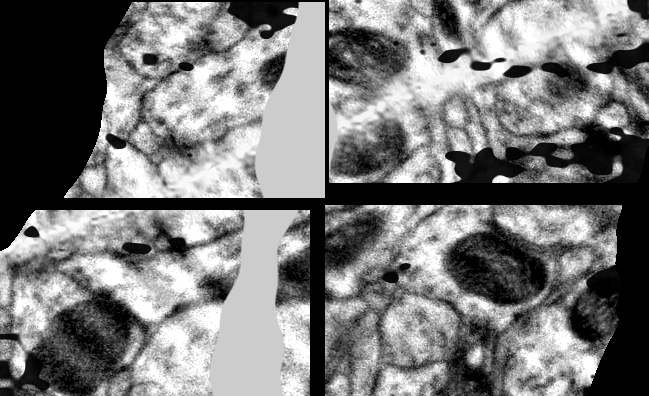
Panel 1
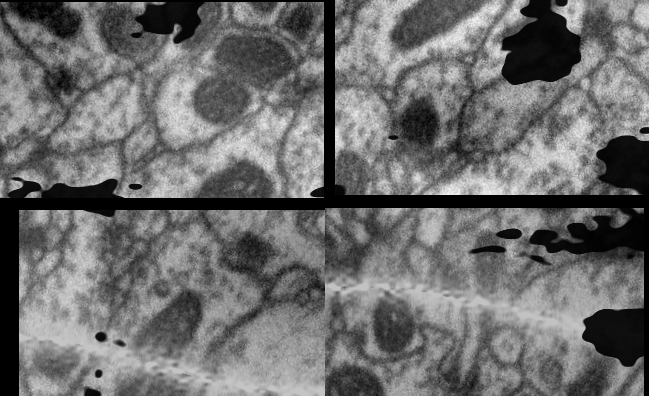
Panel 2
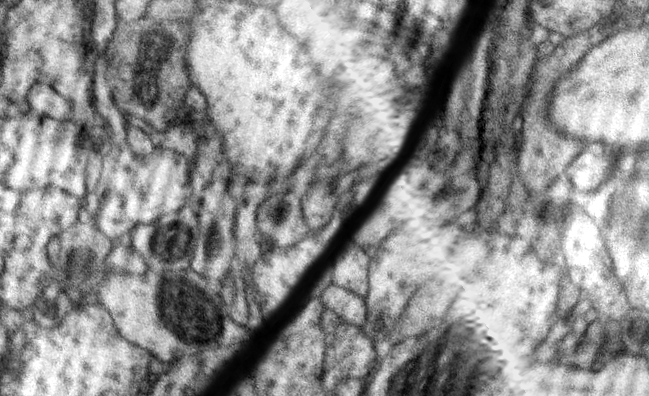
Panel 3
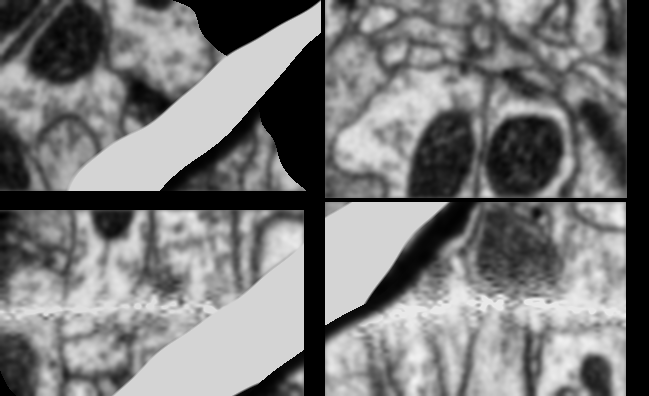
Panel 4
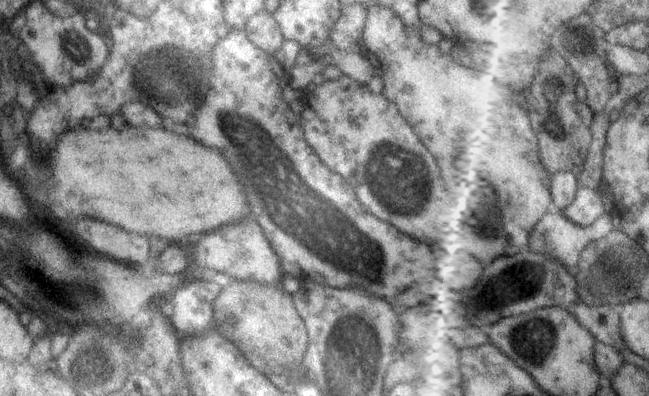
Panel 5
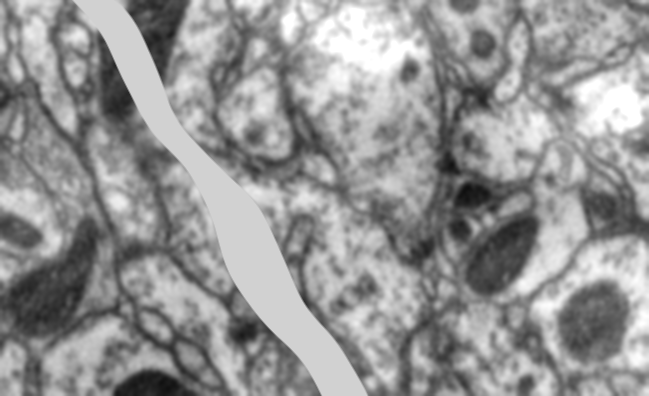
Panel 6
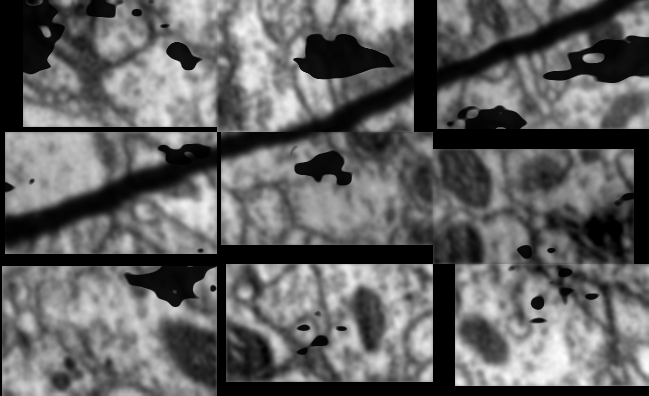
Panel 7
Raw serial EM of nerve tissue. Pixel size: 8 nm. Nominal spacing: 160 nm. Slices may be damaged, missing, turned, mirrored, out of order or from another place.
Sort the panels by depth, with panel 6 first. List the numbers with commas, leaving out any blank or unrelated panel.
6, 3, 7, 2, 5, 1, 4

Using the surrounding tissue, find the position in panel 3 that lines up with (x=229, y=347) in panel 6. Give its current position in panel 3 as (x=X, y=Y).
(x=383, y=303)

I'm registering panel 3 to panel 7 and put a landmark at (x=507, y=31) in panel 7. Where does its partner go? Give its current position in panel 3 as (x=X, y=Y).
(x=134, y=72)

